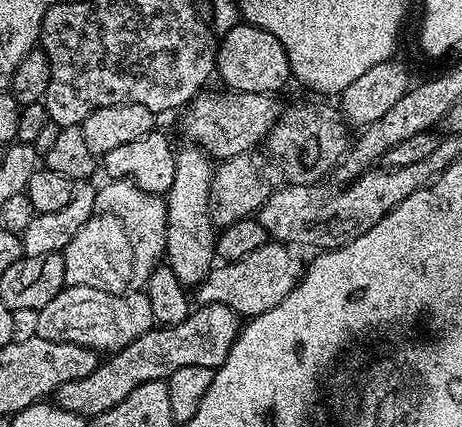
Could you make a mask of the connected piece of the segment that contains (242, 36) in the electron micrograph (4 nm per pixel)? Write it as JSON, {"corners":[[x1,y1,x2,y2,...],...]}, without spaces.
{"corners":[[238,22,231,29,228,30,224,36,221,36,221,39,218,41,217,47,215,49,215,72,217,76,220,76,224,80,226,87,233,92,248,92,249,94,265,94,270,96,272,94,279,94,279,91,286,86,287,83,292,83,293,77,291,75,291,67,289,66,289,58,285,54,285,46,281,46,281,42,277,38,273,38,273,34,269,34,269,30,261,30,257,26,248,24,246,22]]}

